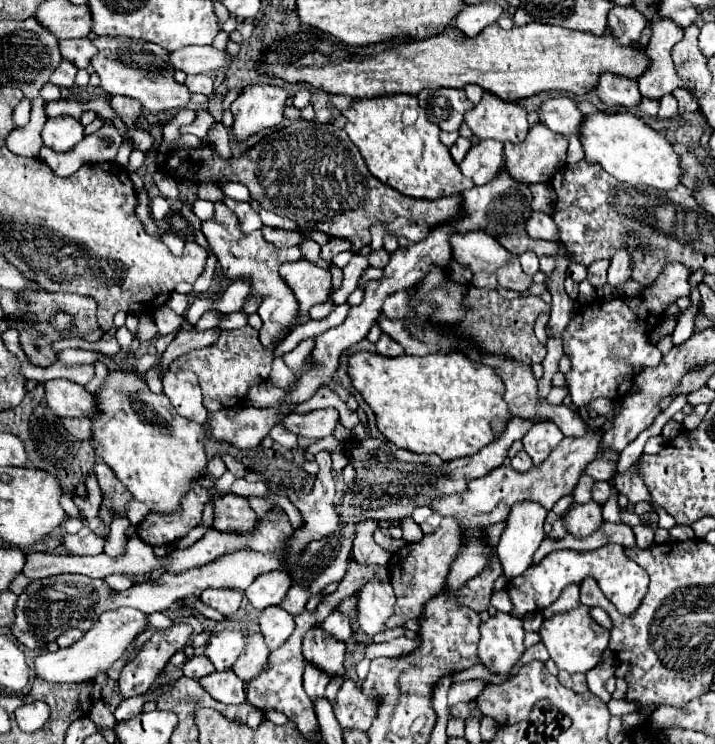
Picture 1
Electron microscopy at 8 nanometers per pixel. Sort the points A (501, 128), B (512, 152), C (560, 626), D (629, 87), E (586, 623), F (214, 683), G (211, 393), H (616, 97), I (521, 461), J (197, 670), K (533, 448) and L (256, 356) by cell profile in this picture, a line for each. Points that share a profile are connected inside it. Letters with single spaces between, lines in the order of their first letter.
A
B
C E
D H
F
G L
I
J
K

